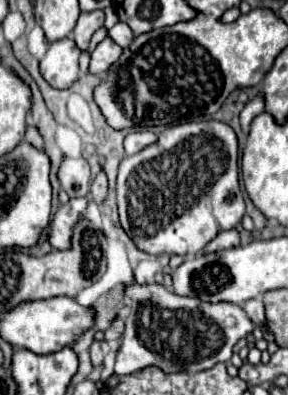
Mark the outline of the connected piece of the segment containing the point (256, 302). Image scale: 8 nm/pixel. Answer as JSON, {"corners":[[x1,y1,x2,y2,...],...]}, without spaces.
{"corners":[[255,297,255,299,249,299,245,305,243,305,247,317,255,323,255,325,263,325,265,323,265,307,263,307,263,299,261,297]]}

